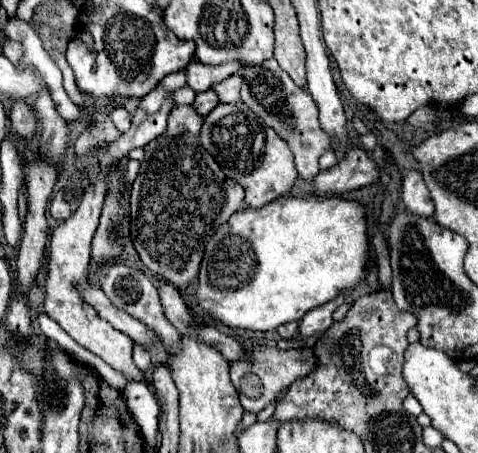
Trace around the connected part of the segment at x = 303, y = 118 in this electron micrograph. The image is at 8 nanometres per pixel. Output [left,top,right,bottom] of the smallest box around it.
[241,58,333,178]

